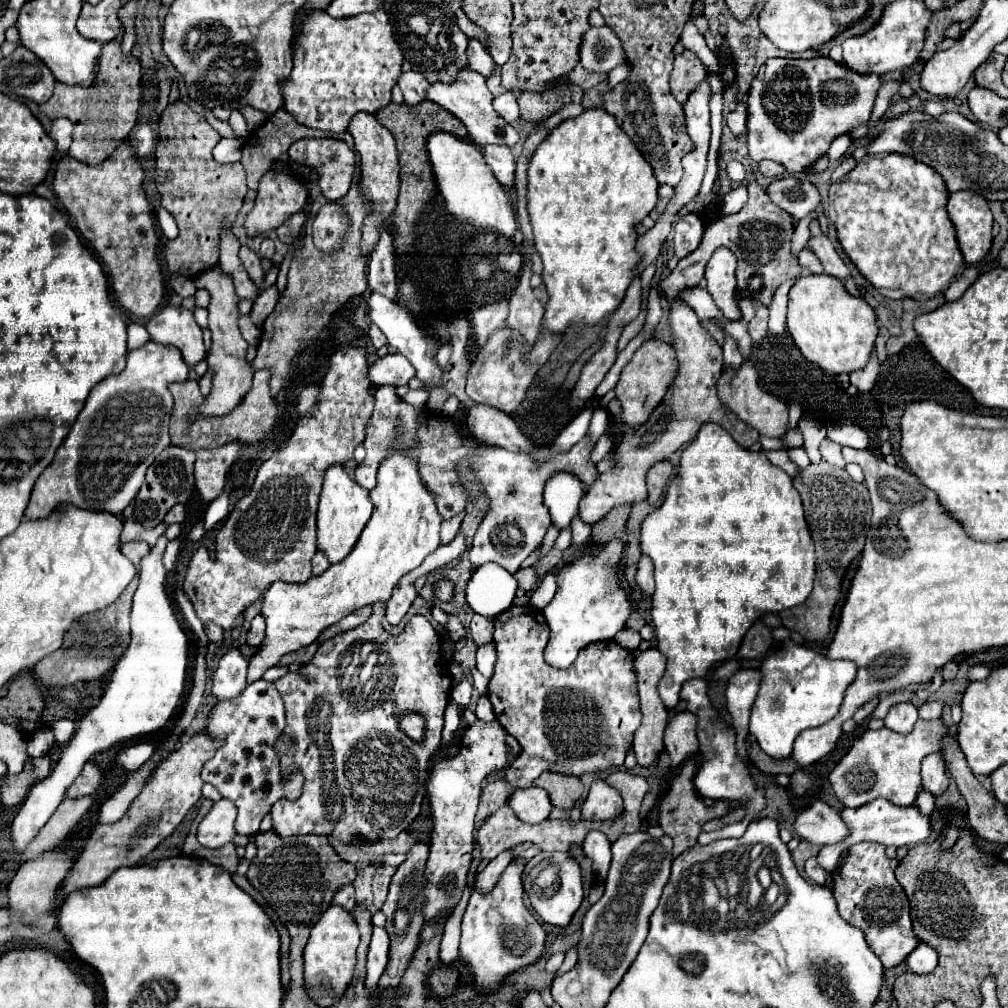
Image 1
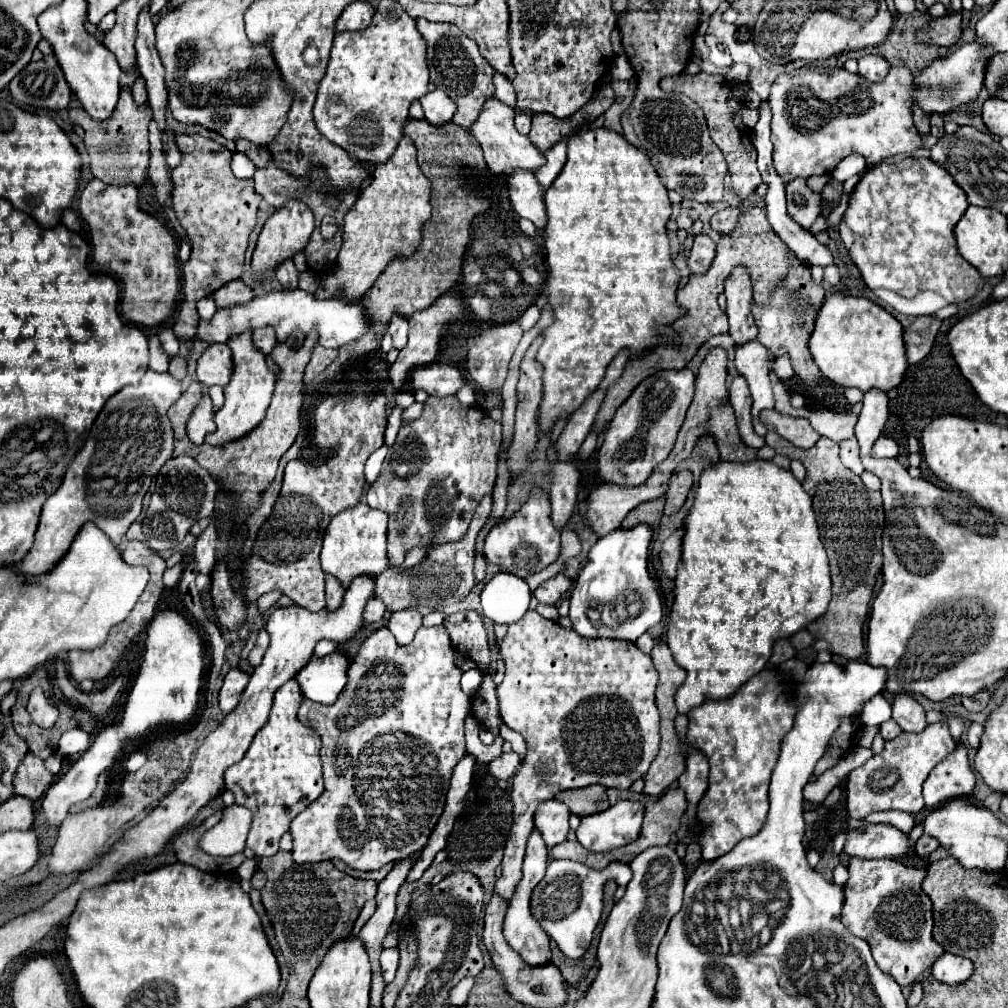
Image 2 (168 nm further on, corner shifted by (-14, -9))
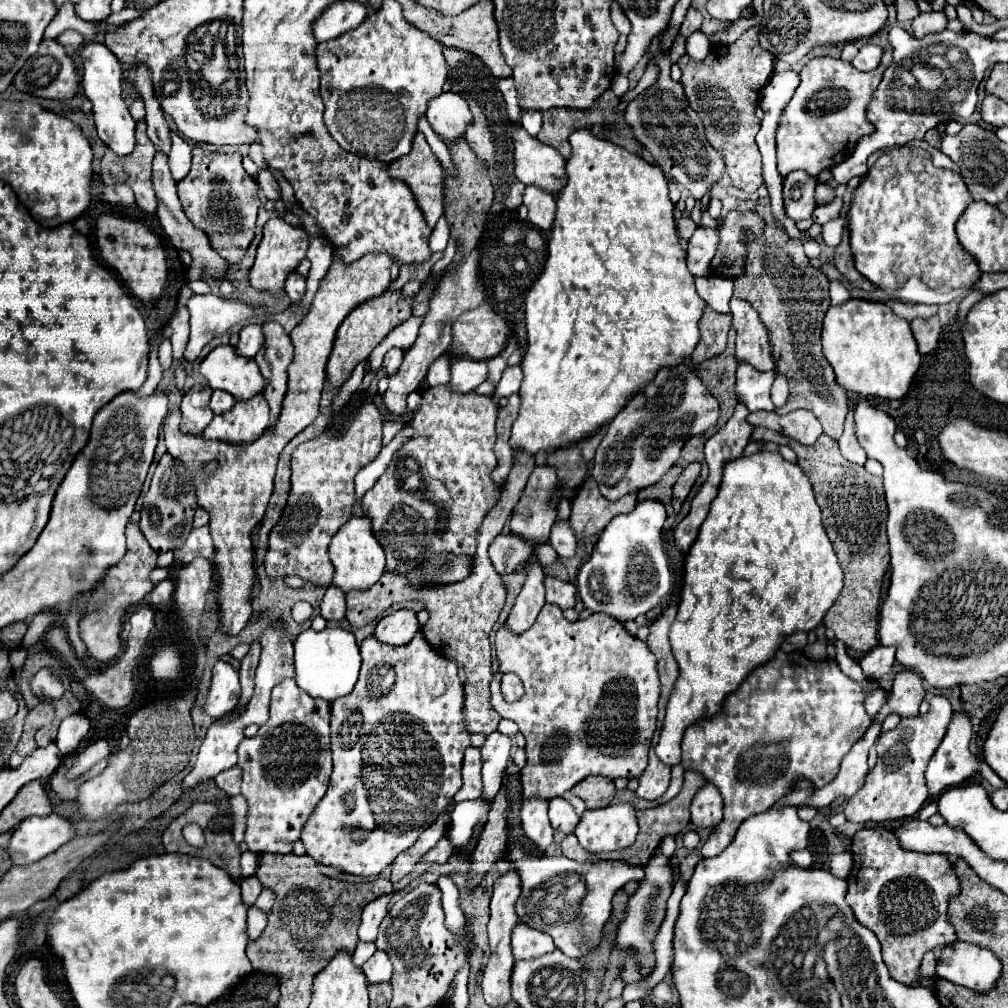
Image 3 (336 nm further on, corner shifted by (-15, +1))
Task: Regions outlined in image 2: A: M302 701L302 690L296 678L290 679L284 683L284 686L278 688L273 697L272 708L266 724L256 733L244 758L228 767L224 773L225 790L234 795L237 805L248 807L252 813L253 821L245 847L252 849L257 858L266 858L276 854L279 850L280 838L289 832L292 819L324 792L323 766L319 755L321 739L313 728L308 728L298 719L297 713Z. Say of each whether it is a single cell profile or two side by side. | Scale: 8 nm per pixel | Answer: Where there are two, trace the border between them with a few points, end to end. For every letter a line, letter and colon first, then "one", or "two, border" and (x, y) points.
A: one

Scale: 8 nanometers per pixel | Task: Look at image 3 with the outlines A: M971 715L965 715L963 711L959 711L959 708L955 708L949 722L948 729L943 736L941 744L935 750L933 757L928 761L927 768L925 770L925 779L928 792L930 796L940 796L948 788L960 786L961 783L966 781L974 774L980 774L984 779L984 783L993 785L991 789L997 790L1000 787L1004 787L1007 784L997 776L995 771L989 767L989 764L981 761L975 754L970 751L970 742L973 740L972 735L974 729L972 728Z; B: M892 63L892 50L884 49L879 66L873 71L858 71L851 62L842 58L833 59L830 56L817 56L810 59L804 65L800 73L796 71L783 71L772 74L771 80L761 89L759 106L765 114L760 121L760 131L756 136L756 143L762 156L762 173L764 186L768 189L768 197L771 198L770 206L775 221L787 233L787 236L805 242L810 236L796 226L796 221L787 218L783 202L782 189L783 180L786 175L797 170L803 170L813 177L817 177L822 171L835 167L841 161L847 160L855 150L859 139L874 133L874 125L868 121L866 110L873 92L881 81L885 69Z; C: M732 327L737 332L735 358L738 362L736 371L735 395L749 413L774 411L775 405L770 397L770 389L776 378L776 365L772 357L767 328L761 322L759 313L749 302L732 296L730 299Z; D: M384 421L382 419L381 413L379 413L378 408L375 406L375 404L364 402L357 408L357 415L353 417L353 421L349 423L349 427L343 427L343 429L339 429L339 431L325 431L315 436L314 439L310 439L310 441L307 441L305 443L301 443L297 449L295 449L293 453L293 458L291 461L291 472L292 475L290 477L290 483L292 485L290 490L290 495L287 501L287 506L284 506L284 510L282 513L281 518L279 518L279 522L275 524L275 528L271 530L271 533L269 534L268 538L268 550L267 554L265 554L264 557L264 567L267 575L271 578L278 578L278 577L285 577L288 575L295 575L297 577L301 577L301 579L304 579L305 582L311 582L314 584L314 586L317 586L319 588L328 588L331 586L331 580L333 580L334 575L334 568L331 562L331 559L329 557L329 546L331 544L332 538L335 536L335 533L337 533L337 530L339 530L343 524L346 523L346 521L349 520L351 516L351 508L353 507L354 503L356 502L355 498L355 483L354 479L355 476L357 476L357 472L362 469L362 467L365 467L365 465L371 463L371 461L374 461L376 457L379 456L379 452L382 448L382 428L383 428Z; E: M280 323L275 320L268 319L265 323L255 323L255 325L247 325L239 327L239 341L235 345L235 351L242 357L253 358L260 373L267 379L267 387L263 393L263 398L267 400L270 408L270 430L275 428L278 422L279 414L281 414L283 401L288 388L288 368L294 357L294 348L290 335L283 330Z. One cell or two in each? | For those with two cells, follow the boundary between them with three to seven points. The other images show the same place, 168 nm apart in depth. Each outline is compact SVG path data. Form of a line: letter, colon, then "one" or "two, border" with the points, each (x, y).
A: one
B: two, border (800, 73), (799, 82), (782, 110), (778, 126), (775, 129), (776, 169), (783, 178)
C: two, border (738, 364), (744, 362), (759, 371), (775, 370)
D: one
E: two, border (262, 324), (263, 342), (251, 357)

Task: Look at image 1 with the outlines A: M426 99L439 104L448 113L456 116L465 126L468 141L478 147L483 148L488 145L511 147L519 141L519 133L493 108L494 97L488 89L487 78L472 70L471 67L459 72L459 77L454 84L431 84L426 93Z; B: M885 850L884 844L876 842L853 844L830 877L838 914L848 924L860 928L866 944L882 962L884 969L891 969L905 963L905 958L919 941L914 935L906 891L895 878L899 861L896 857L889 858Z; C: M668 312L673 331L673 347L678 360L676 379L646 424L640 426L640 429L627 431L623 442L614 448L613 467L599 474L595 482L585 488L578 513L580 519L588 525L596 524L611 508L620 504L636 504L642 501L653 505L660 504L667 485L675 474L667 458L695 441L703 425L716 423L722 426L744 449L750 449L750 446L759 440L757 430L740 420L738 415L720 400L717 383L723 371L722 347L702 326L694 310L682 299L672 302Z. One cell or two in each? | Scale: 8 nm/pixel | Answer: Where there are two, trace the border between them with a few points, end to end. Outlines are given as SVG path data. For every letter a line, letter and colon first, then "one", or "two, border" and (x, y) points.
A: one
B: one
C: two, border (666, 460), (658, 461), (646, 473), (646, 500)

